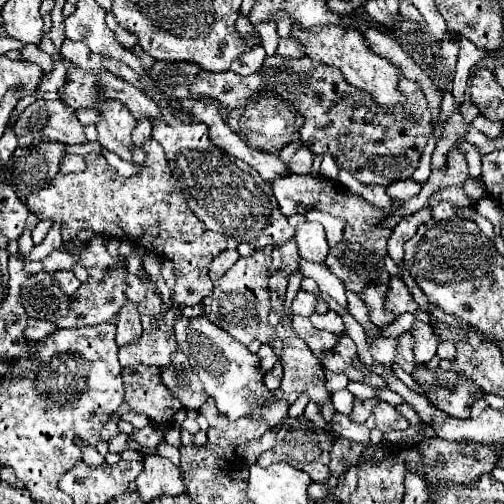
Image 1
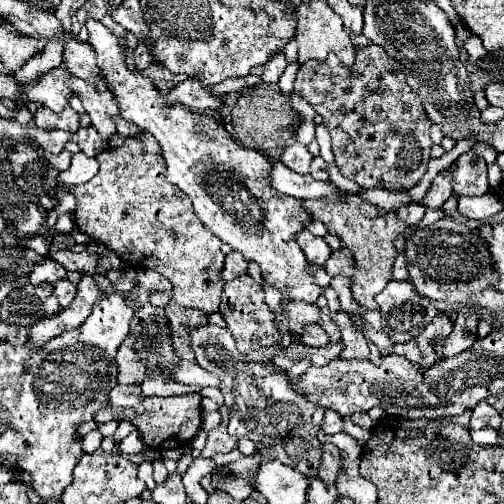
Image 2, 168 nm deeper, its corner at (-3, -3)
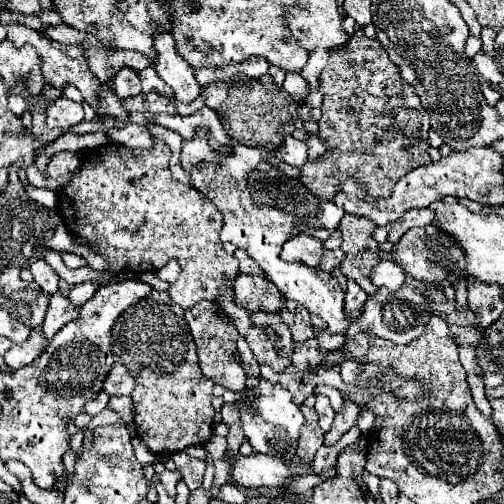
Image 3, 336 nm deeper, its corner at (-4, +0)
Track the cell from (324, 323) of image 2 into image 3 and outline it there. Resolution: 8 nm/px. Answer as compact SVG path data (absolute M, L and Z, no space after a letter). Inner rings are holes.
M315 328L315 338L323 352L331 352L345 344L345 334L331 334L325 328Z

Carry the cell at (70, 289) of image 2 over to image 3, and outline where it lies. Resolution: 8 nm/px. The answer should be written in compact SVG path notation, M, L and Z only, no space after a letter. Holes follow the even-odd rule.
M61 292L51 294L47 316L43 322L43 332L47 338L53 338L53 334L63 328L67 322L75 320L79 316L79 308Z

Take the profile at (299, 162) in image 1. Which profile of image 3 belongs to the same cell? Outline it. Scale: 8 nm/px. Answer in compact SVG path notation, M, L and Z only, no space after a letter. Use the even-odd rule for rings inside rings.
M287 136L283 146L275 150L275 156L279 156L283 162L301 168L307 162L307 144L301 140L295 140L293 136Z

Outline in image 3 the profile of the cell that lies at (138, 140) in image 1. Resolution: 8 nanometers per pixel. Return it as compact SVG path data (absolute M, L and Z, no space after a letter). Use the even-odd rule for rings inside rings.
M104 84L103 88L101 88L99 96L101 96L101 100L99 103L99 108L97 109L98 114L107 113L107 115L112 116L115 120L123 120L123 122L127 122L129 112L123 108L121 98L112 92L106 84Z

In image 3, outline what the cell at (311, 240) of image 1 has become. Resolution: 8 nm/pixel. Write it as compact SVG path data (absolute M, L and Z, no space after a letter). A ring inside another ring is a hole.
M297 234L283 244L281 258L287 262L301 262L311 268L317 268L321 264L323 250L325 248L319 238L309 236L309 234Z

